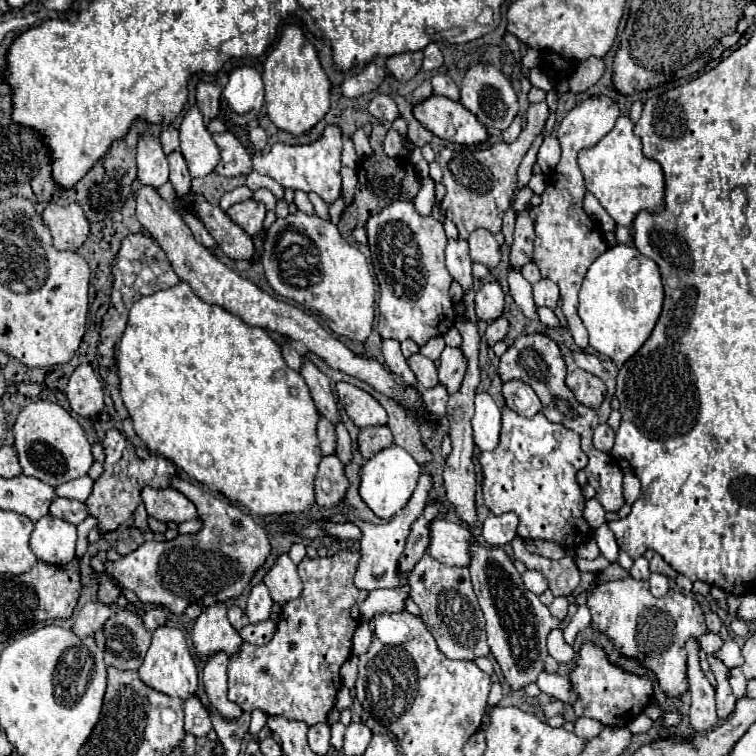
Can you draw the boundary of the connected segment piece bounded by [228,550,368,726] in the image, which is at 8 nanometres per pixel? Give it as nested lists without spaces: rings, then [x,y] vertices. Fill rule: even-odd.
[[[340,550],[334,556],[326,556],[326,558],[306,556],[298,564],[298,574],[302,578],[304,590],[296,600],[290,600],[282,606],[274,638],[264,646],[242,642],[240,652],[230,658],[228,698],[236,702],[244,712],[262,710],[268,716],[302,720],[308,726],[328,720],[328,714],[336,702],[336,694],[342,686],[340,666],[352,656],[352,636],[360,624],[358,604],[368,598],[366,590],[354,586],[354,574],[358,570],[358,562],[360,562],[360,552]]]

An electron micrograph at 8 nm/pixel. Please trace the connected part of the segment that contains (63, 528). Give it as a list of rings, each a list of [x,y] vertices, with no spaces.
[[[50,514],[42,516],[30,534],[30,548],[40,560],[62,566],[76,556],[76,526]]]

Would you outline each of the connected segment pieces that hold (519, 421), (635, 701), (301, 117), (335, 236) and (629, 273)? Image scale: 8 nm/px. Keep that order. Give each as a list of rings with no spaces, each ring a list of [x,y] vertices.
[[[502,408],[502,432],[496,450],[480,452],[482,466],[482,494],[484,504],[492,514],[514,512],[520,518],[518,536],[522,540],[548,540],[562,544],[562,548],[580,548],[590,538],[590,524],[584,518],[584,496],[576,482],[576,472],[588,464],[588,456],[580,448],[580,436],[562,424],[552,424],[542,412],[532,418],[518,416],[510,408]]]
[[[584,642],[580,646],[576,666],[570,670],[572,690],[578,694],[578,700],[572,702],[576,716],[588,716],[604,726],[628,726],[644,708],[652,702],[654,688],[650,676],[640,676],[626,672],[608,660],[606,650],[594,642]]]
[[[298,26],[282,30],[280,44],[268,54],[262,72],[266,88],[266,114],[272,124],[292,136],[310,132],[330,110],[330,82],[318,62],[314,46],[304,38]]]
[[[300,210],[286,218],[278,218],[268,228],[262,266],[266,280],[276,294],[326,318],[326,324],[334,334],[360,344],[368,340],[376,314],[374,280],[364,254],[352,248],[332,222],[322,220],[316,214],[302,214]]]
[[[618,244],[608,248],[588,268],[580,290],[578,316],[590,334],[590,346],[620,368],[648,340],[662,312],[662,302],[664,290],[658,266],[634,246]]]

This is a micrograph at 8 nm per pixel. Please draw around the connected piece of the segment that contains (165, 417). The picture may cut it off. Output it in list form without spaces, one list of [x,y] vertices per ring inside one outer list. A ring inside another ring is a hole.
[[[178,282],[172,288],[158,290],[150,296],[140,298],[128,316],[126,330],[118,344],[118,356],[116,356],[118,376],[120,376],[120,396],[122,402],[134,422],[136,434],[142,438],[142,442],[148,446],[148,450],[162,454],[164,458],[172,460],[180,470],[184,470],[190,478],[202,482],[210,490],[222,492],[232,502],[238,502],[246,506],[252,514],[284,514],[284,512],[304,512],[314,504],[314,476],[318,470],[318,462],[322,458],[318,438],[316,438],[316,422],[318,422],[318,410],[310,398],[308,386],[304,378],[290,370],[280,354],[278,344],[256,326],[246,324],[236,314],[230,314],[228,310],[206,304],[202,298],[198,298],[192,288],[186,282]],[[296,388],[298,394],[290,394],[290,390]]]

